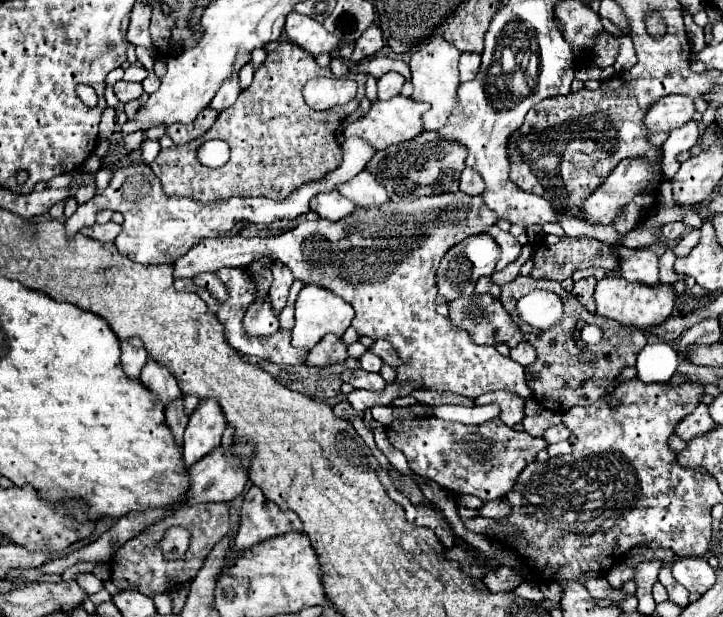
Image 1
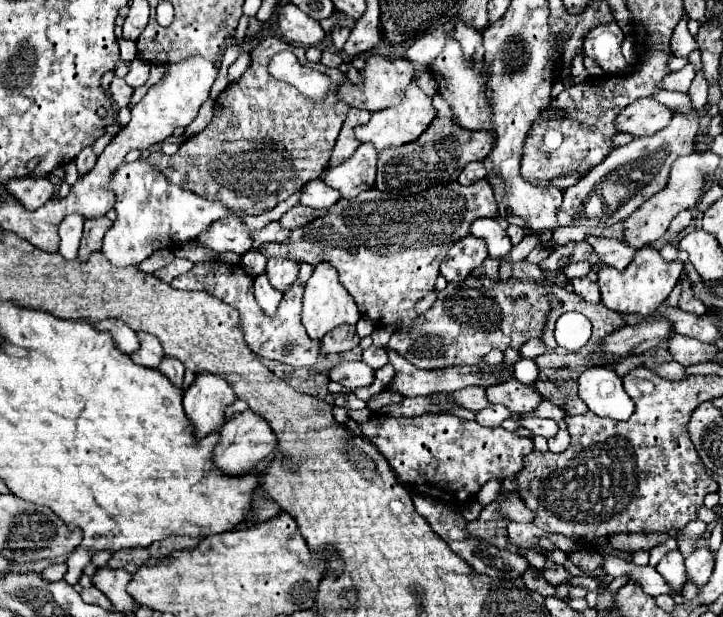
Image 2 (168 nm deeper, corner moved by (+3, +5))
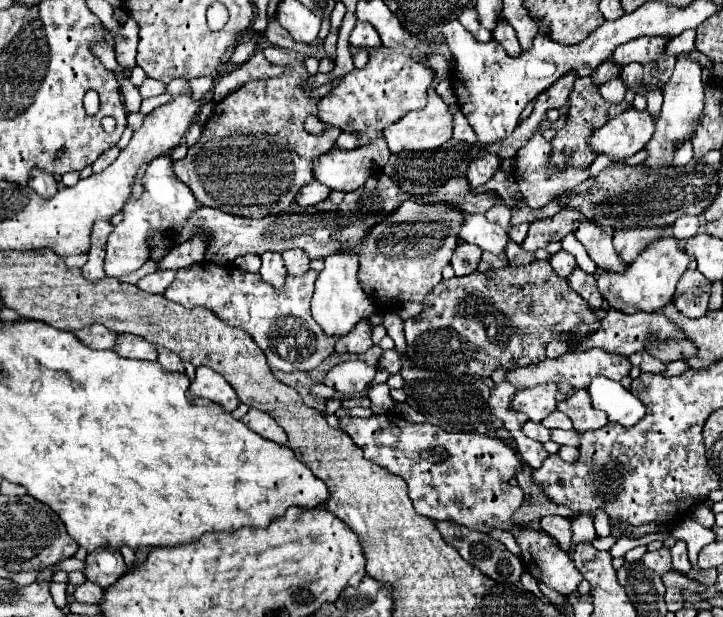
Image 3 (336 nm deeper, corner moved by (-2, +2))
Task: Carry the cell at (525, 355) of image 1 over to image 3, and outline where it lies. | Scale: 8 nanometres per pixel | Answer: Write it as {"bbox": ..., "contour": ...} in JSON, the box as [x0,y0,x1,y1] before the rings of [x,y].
{"bbox":[547,340,569,358],"contour":[[[551,340],[551,342],[547,344],[547,358],[559,358],[559,356],[563,356],[567,350],[569,350],[569,346],[567,346],[565,342],[561,342],[561,340]]]}

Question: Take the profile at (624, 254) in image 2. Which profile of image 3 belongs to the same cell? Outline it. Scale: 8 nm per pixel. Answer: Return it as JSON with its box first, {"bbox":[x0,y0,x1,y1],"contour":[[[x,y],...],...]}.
{"bbox":[573,224,627,272],"contour":[[[575,224],[573,234],[585,246],[587,254],[599,268],[609,270],[609,272],[625,272],[627,270],[627,264],[615,252],[609,234],[605,234],[603,230],[599,230],[593,224]]]}

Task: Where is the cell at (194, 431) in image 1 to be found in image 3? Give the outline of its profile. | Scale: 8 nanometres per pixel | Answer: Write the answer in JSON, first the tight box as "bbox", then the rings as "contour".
{"bbox":[189,368,239,413],"contour":[[[197,368],[197,378],[191,382],[189,392],[197,398],[205,398],[223,406],[224,410],[231,413],[239,405],[237,392],[231,384],[225,382],[221,374],[217,374],[211,368]]]}

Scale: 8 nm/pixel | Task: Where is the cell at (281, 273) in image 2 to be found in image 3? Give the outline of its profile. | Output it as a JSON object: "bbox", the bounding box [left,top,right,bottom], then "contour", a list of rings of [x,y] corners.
{"bbox":[281,250,309,276],"contour":[[[285,250],[281,256],[285,260],[285,268],[289,276],[301,276],[309,270],[309,258],[303,250]]]}

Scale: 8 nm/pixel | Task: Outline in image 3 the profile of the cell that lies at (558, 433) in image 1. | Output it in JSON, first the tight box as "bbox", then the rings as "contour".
{"bbox":[523,420,551,442],"contour":[[[527,420],[527,422],[523,424],[523,432],[525,432],[529,438],[537,440],[537,442],[547,442],[547,440],[551,440],[551,430],[545,428],[541,422],[531,422],[531,420]]]}

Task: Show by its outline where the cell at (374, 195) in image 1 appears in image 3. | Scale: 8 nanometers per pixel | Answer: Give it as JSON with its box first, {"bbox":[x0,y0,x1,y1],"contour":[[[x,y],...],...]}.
{"bbox":[313,138,389,192],"contour":[[[377,138],[369,146],[355,148],[351,152],[335,150],[327,152],[323,158],[317,158],[313,170],[315,180],[329,186],[331,190],[357,192],[363,188],[363,182],[371,176],[379,176],[383,166],[389,160],[389,148],[383,138]]]}

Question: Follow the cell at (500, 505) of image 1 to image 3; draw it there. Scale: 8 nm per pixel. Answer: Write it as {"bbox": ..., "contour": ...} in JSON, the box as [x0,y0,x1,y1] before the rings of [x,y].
{"bbox":[541,516,571,552],"contour":[[[543,516],[541,518],[541,530],[547,532],[549,536],[553,536],[559,546],[569,552],[569,546],[571,546],[571,524],[567,518],[563,516]]]}

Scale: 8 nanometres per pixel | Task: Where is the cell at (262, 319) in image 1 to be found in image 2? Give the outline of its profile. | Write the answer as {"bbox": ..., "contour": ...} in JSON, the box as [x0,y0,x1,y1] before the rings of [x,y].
{"bbox":[254,273,282,315],"contour":[[[262,273],[254,279],[254,295],[256,295],[258,305],[262,307],[262,311],[266,315],[274,315],[280,301],[282,301],[282,293],[270,285],[266,273]]]}

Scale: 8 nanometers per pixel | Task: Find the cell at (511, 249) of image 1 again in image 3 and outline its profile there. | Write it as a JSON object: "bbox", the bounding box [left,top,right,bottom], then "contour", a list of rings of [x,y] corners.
{"bbox":[459,214,509,254],"contour":[[[467,214],[463,222],[463,232],[459,232],[459,238],[491,254],[505,252],[509,242],[509,234],[499,224],[489,222],[483,214]]]}

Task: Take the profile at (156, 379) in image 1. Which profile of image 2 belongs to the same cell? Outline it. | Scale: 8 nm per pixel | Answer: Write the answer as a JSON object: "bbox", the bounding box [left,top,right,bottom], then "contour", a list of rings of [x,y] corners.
{"bbox":[130,333,164,369],"contour":[[[138,333],[138,341],[140,341],[140,347],[138,351],[134,351],[134,355],[130,355],[130,359],[142,367],[156,369],[164,357],[160,341],[150,333]]]}

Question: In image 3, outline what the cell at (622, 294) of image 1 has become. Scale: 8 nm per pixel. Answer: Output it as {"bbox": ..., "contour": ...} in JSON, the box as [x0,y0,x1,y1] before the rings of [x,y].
{"bbox":[597,238,691,314],"contour":[[[661,238],[659,242],[653,242],[647,246],[627,268],[627,274],[607,274],[599,272],[597,286],[603,298],[609,302],[611,308],[621,310],[625,314],[635,312],[659,312],[663,306],[667,306],[673,300],[675,286],[681,278],[681,274],[687,270],[691,262],[691,256],[687,256],[675,238]]]}

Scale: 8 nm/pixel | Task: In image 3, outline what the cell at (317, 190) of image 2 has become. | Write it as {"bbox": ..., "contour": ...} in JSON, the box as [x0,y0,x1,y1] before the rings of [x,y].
{"bbox":[295,180,331,208],"contour":[[[313,180],[313,182],[309,182],[307,186],[303,186],[303,190],[301,190],[299,196],[295,198],[295,202],[297,202],[299,206],[307,208],[307,206],[313,206],[313,204],[323,202],[329,194],[331,194],[331,188],[327,188],[327,186],[323,186],[323,184],[319,184],[317,180]]]}

